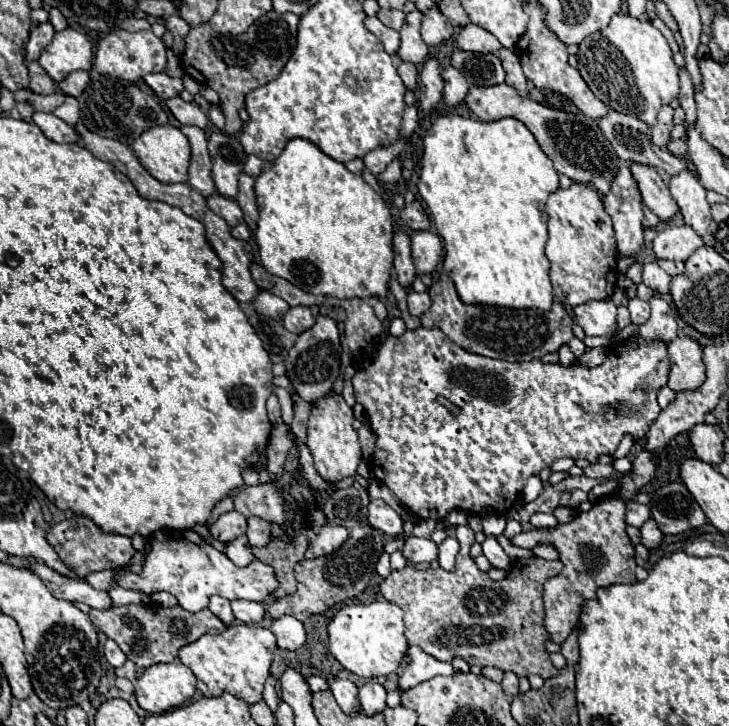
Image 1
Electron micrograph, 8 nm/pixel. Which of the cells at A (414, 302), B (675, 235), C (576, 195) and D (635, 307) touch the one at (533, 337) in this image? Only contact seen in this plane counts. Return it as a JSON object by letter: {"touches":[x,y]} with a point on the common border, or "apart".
{"A":{"touches":[429,306]},"B":"apart","C":{"touches":[561,303]},"D":"apart"}

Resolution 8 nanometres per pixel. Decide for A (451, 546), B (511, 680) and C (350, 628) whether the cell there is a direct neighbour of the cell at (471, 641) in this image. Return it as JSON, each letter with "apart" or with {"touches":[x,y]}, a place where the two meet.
{"A":{"touches":[454,559]},"B":{"touches":[513,673]},"C":{"touches":[402,617]}}

